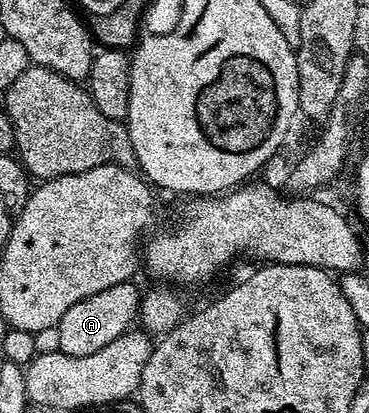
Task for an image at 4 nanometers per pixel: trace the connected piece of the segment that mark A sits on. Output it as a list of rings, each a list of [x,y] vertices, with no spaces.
[[[129,281],[118,285],[110,285],[110,289],[102,289],[102,293],[94,293],[94,297],[86,297],[82,301],[78,301],[78,305],[70,305],[70,309],[66,309],[66,313],[62,313],[60,322],[54,328],[55,346],[59,351],[70,357],[86,357],[86,353],[98,353],[98,349],[103,349],[104,346],[110,345],[110,341],[126,334],[137,322],[140,310],[142,291],[141,288],[136,288],[134,284],[135,282]]]

